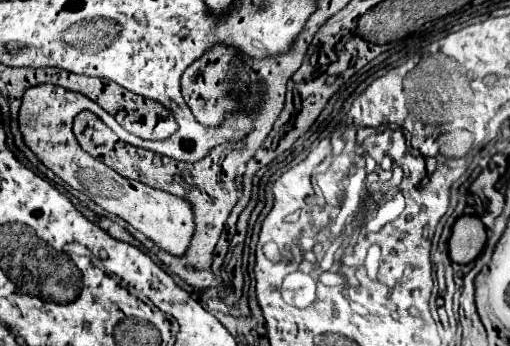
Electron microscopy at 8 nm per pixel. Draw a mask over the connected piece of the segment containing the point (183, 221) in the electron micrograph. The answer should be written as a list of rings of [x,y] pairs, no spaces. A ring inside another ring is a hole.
[[[22,101],[18,113],[18,125],[26,147],[54,175],[58,175],[62,181],[66,181],[70,187],[78,189],[80,193],[88,195],[104,211],[122,217],[126,223],[130,223],[140,233],[144,233],[148,239],[152,239],[158,247],[166,249],[168,253],[182,255],[194,233],[194,217],[190,205],[176,195],[164,193],[160,189],[150,189],[148,185],[130,179],[122,179],[116,171],[106,167],[102,161],[84,153],[84,149],[78,145],[72,133],[72,121],[76,115],[78,113],[72,113],[70,109],[62,109],[62,105],[56,103]]]

